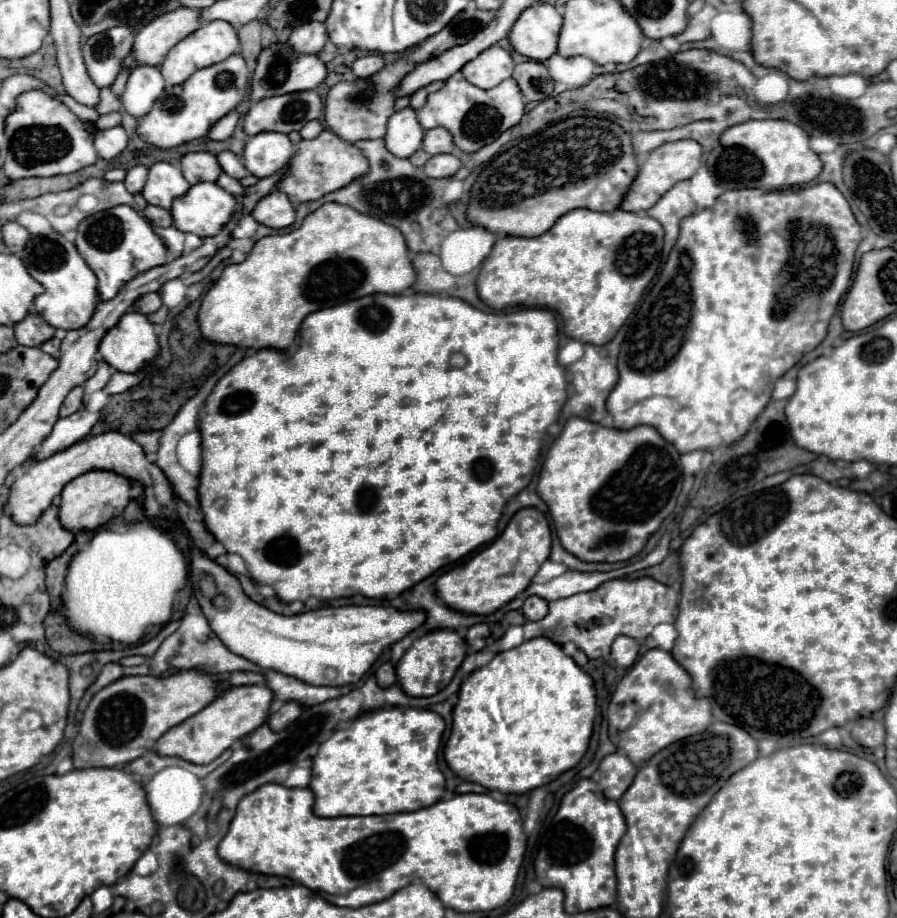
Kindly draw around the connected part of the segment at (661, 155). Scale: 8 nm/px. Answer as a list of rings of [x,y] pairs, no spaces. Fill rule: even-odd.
[[[679,140],[679,142],[667,142],[659,148],[655,148],[641,164],[639,174],[635,178],[635,182],[631,184],[621,208],[627,212],[645,212],[649,210],[667,190],[671,190],[677,182],[691,178],[699,164],[701,164],[701,156],[703,156],[703,148],[699,146],[699,142],[695,140]]]

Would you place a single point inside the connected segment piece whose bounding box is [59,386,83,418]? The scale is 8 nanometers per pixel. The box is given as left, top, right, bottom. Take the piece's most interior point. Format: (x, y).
(72, 403)

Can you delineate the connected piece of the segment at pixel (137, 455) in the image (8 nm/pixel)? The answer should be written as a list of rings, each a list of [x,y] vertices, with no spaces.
[[[115,430],[111,432],[103,432],[97,436],[87,436],[75,444],[71,444],[69,448],[51,454],[49,458],[43,460],[31,460],[25,466],[23,476],[19,476],[11,486],[9,486],[9,496],[5,502],[5,514],[9,514],[13,518],[15,524],[19,526],[31,526],[39,520],[39,514],[43,514],[43,510],[47,510],[47,506],[53,504],[53,500],[61,494],[63,486],[89,472],[89,470],[111,470],[117,472],[125,478],[131,480],[139,480],[145,486],[145,502],[143,508],[147,512],[147,516],[161,516],[161,518],[175,518],[173,514],[173,492],[171,486],[167,482],[167,478],[163,476],[163,472],[145,458],[145,452],[141,450],[141,446],[131,440],[125,434],[119,434]]]

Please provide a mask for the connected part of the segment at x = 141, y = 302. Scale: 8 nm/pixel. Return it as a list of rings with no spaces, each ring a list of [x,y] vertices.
[[[153,292],[153,294],[145,294],[143,298],[135,300],[133,310],[141,312],[141,314],[153,314],[155,310],[159,310],[159,306],[161,306],[161,304],[163,304],[163,302],[161,302],[161,296]]]

